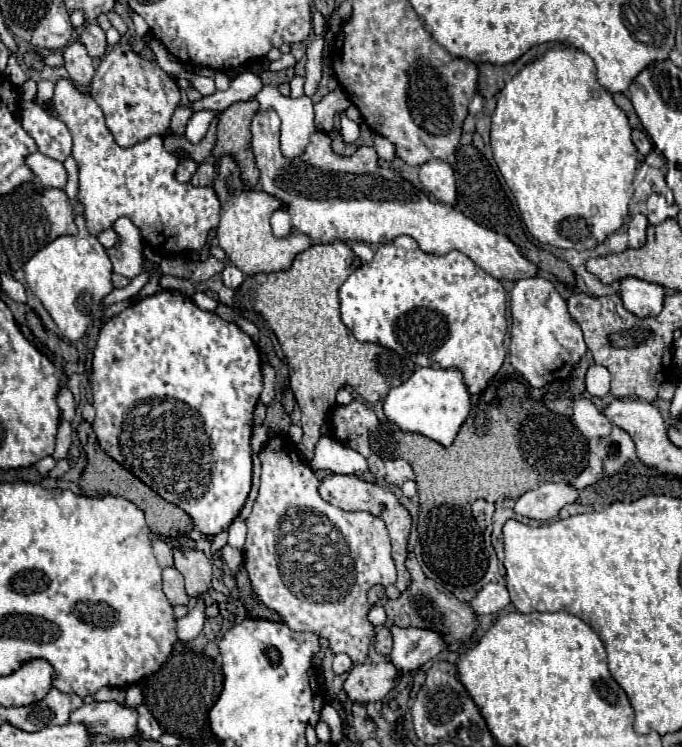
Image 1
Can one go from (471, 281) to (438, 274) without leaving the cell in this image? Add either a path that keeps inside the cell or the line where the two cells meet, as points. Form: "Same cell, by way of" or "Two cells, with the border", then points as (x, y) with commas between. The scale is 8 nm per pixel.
Same cell, by way of (470, 283), (445, 288)

